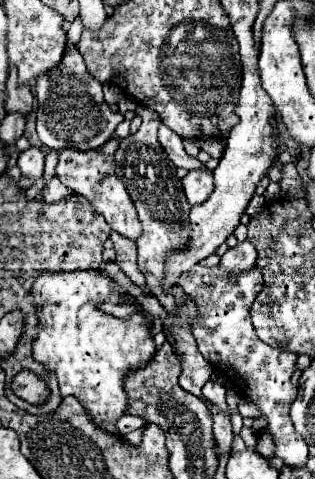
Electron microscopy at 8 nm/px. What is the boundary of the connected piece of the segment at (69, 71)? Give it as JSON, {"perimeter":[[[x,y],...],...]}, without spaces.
{"perimeter":[[[66,46],[60,64],[52,70],[64,72],[58,76],[54,88],[46,90],[46,74],[38,76],[36,80],[36,98],[38,98],[38,120],[36,132],[44,146],[62,150],[62,148],[76,148],[76,150],[96,150],[104,146],[112,136],[116,126],[124,120],[120,112],[112,112],[110,106],[102,98],[102,84],[94,80],[88,72],[86,62],[76,46]]]}

